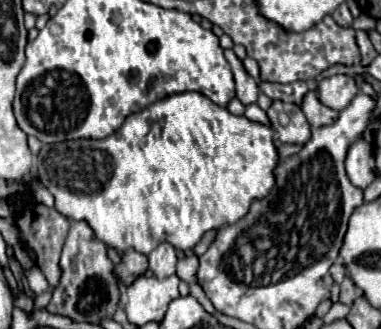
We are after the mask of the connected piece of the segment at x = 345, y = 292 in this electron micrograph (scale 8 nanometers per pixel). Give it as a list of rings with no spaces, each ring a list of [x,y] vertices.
[[[346,277],[346,279],[340,283],[340,299],[338,299],[338,301],[344,303],[344,305],[352,305],[354,299],[356,299],[356,287],[354,287],[352,279]]]

